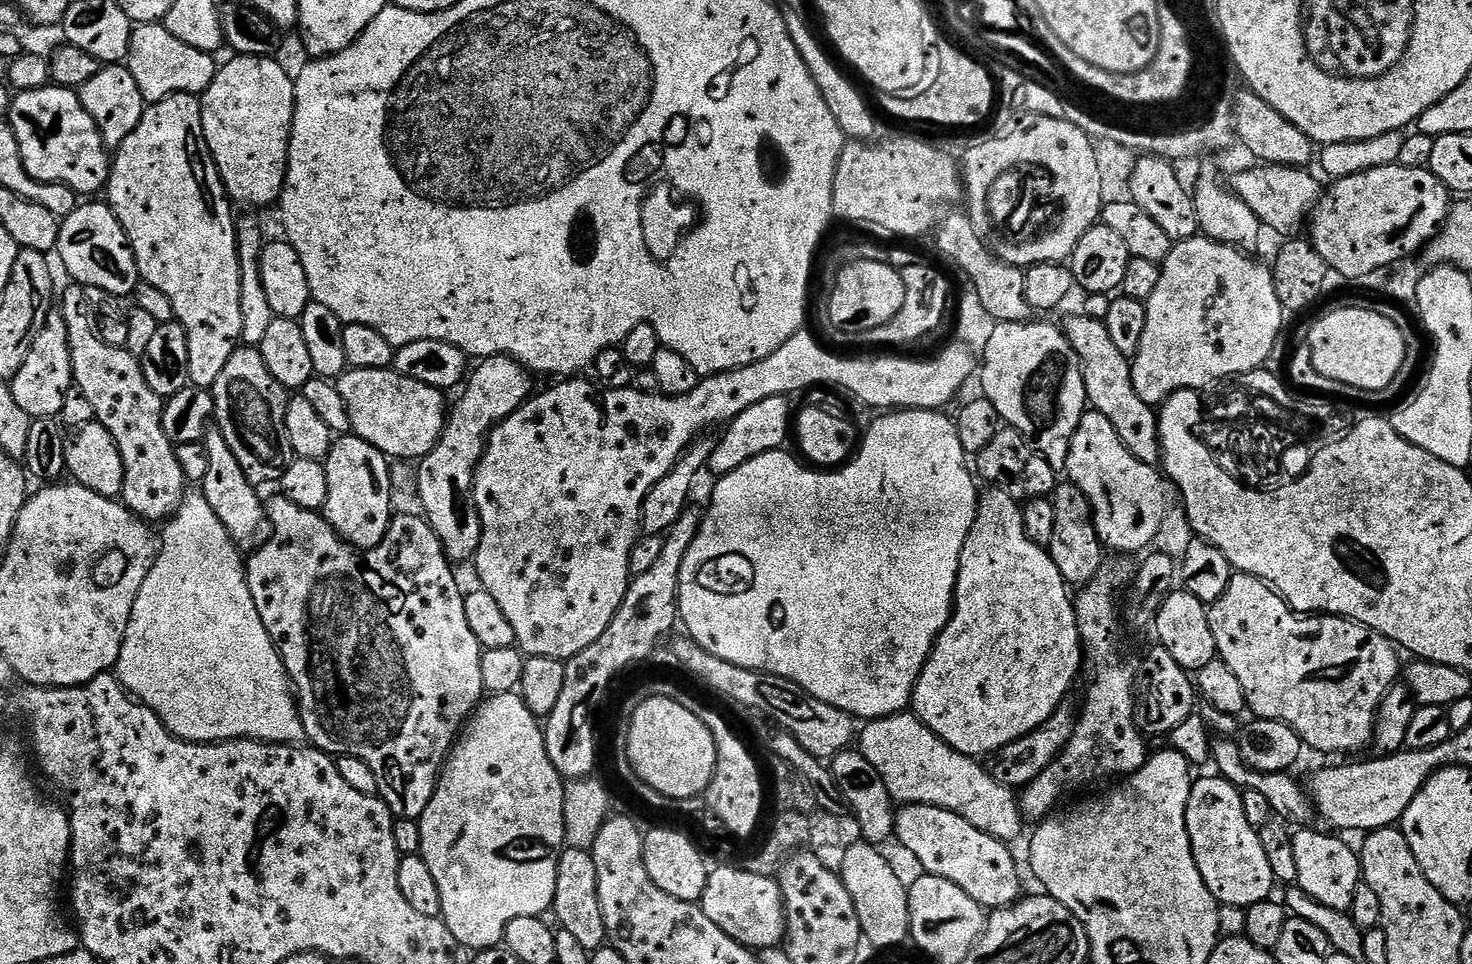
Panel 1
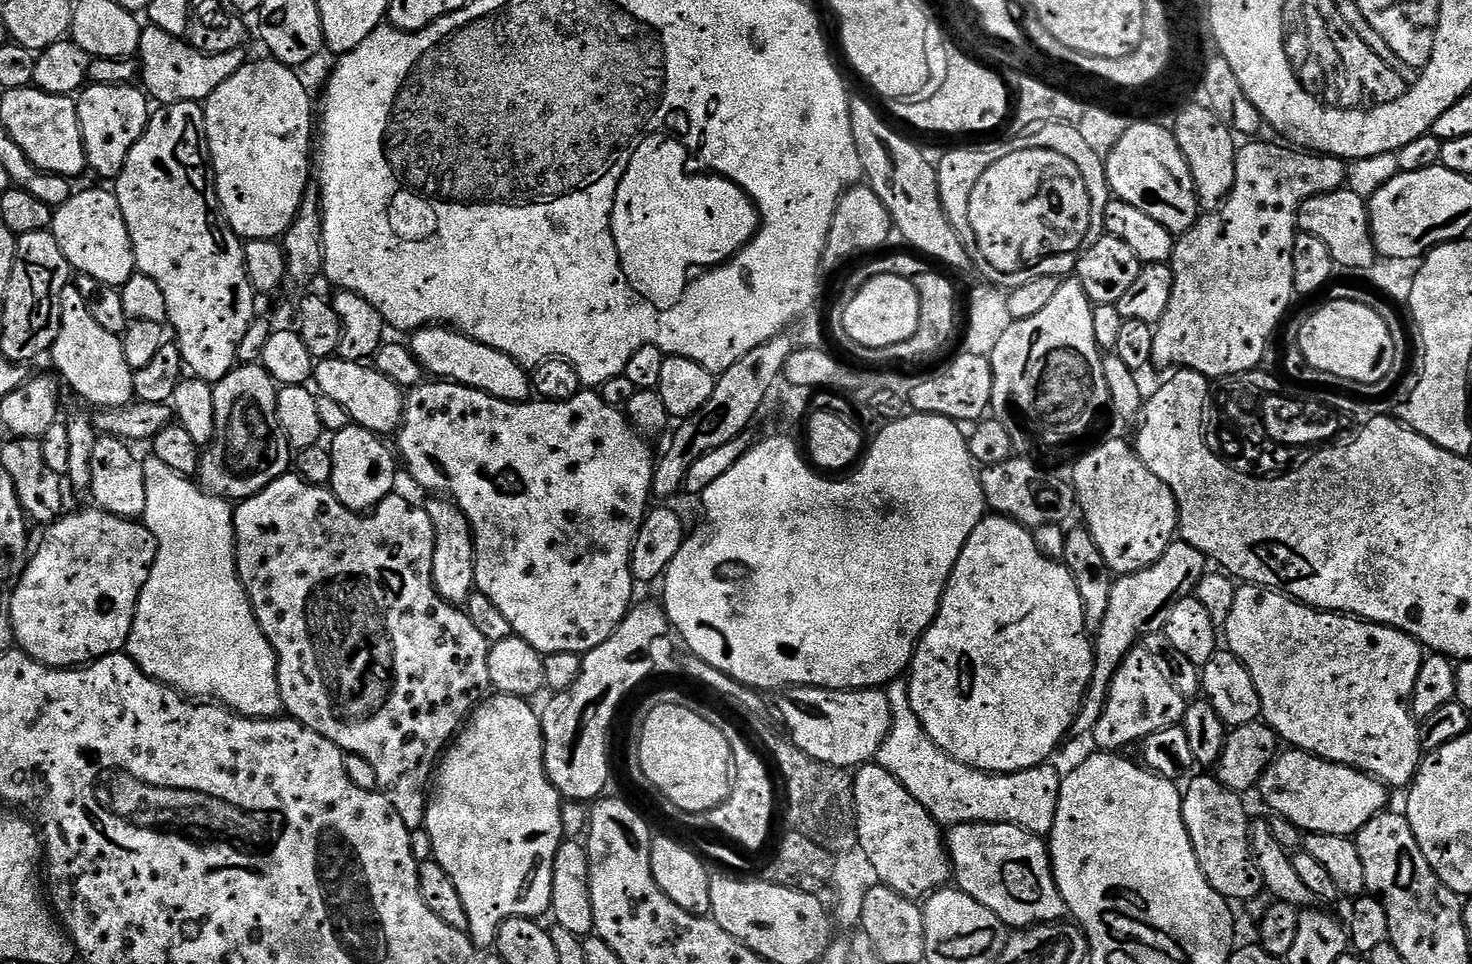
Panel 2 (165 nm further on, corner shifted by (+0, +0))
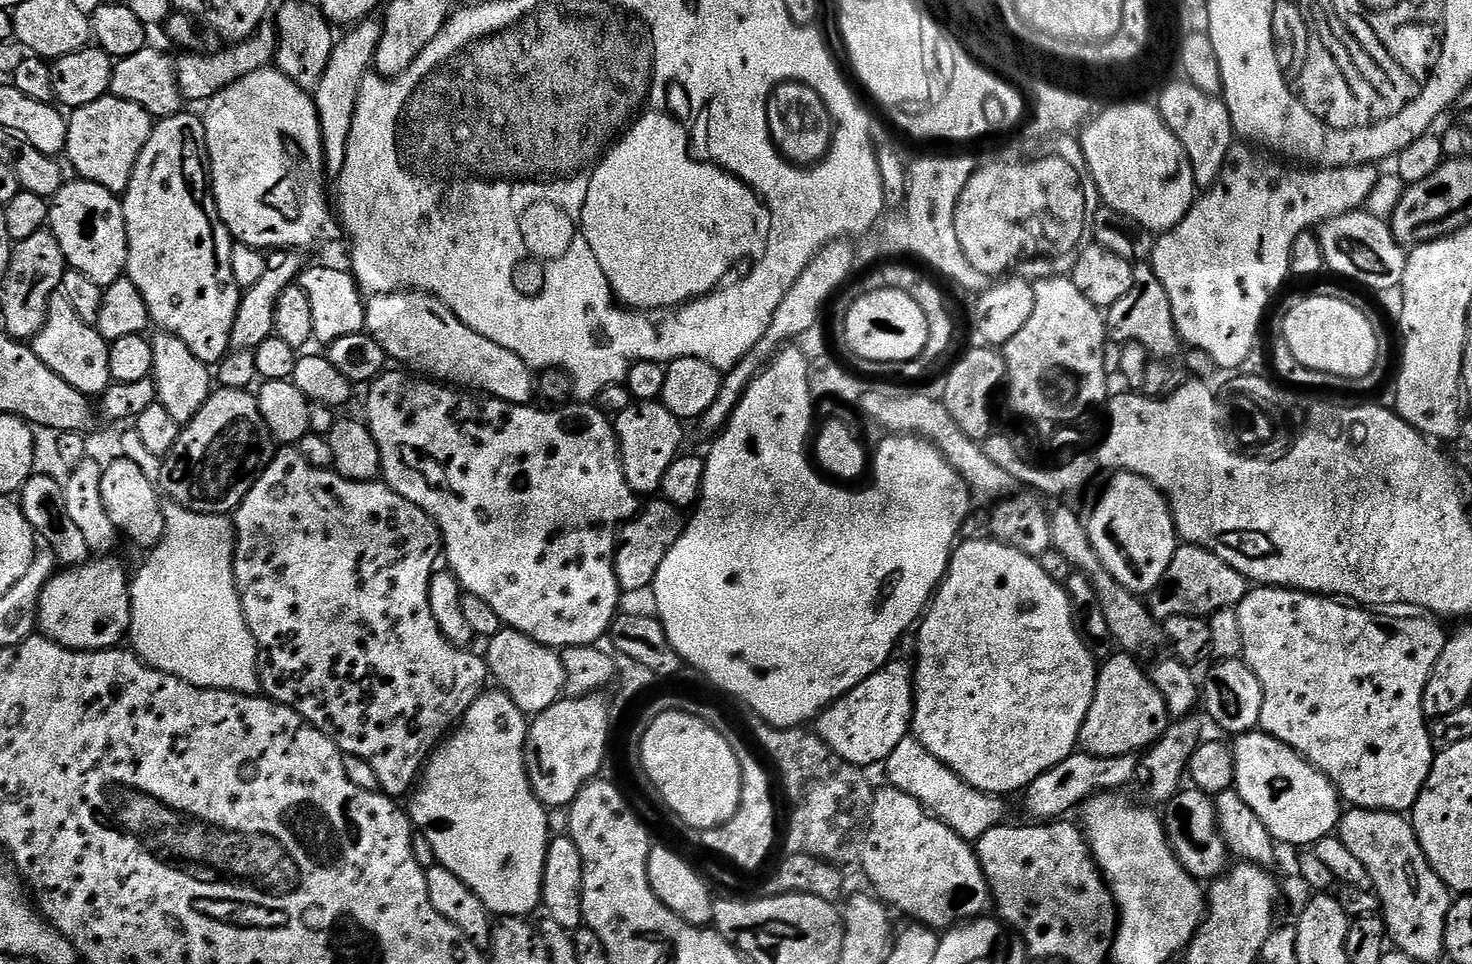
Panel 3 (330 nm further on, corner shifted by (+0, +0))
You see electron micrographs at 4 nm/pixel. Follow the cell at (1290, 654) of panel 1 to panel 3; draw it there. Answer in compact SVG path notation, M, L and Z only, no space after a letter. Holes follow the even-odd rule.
M1256 586L1248 591L1242 598L1242 602L1236 608L1238 614L1238 623L1242 626L1242 659L1252 673L1258 678L1258 682L1262 686L1262 694L1264 701L1262 702L1262 714L1260 715L1259 727L1267 732L1269 736L1278 738L1286 746L1290 746L1295 752L1300 753L1304 759L1310 761L1312 765L1322 774L1326 774L1326 778L1334 785L1337 792L1340 793L1340 799L1345 805L1353 808L1373 808L1374 810L1382 810L1383 812L1398 812L1401 814L1411 813L1412 808L1418 802L1418 794L1422 794L1422 790L1426 786L1426 778L1432 769L1432 762L1434 759L1434 749L1432 746L1432 739L1428 733L1428 720L1424 714L1424 707L1422 706L1422 694L1426 690L1426 682L1430 678L1430 674L1434 670L1434 666L1438 662L1438 658L1444 649L1444 642L1446 639L1446 631L1439 619L1433 618L1428 614L1412 614L1416 616L1379 616L1379 611L1369 610L1364 606L1353 606L1348 602L1341 602L1336 598L1329 598L1311 592L1297 592L1291 588L1277 588L1275 586Z

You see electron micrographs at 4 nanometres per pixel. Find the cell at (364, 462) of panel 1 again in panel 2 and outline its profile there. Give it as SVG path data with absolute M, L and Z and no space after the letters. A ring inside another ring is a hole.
M349 423L347 428L335 433L331 437L330 451L332 453L332 493L338 498L338 502L342 502L342 506L346 506L352 512L361 514L367 513L376 505L383 502L387 496L393 495L396 484L396 464L398 468L398 460L392 452L383 444L381 437L377 433L360 428L357 424Z

